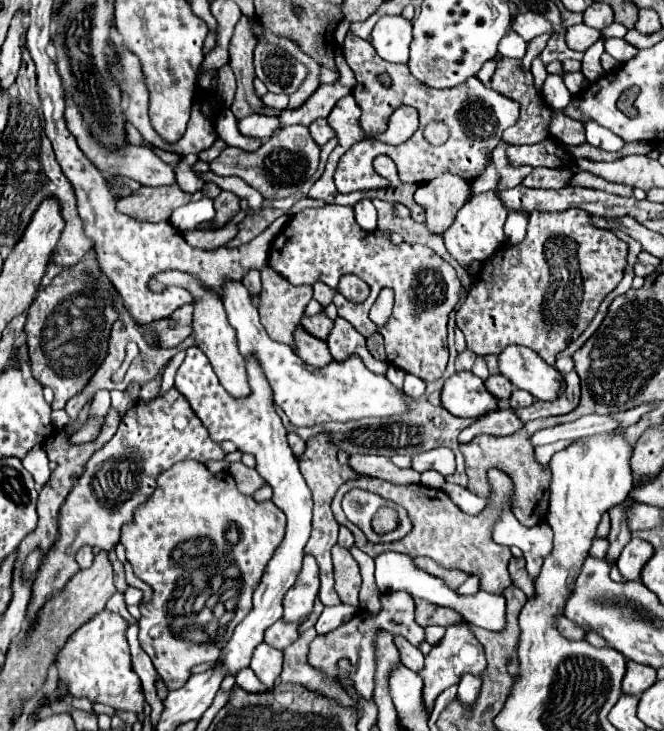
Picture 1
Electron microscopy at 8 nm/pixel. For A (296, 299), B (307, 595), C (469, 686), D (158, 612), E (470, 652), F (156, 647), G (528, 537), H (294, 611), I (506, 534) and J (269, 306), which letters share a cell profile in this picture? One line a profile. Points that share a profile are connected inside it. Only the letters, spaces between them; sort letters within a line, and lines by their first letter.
A J
B H
C
D F
E
G I

